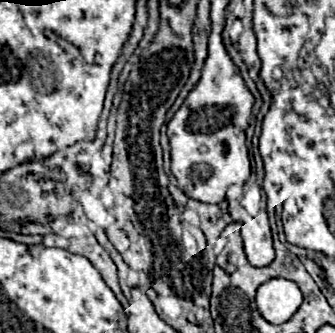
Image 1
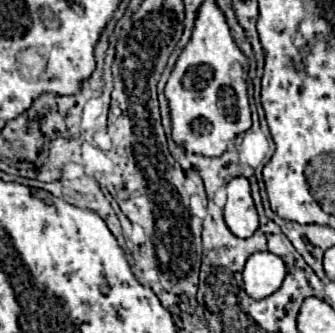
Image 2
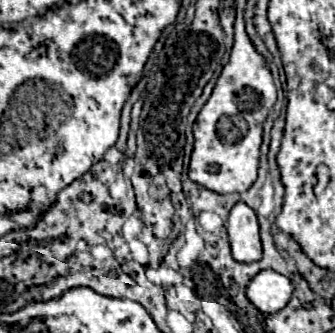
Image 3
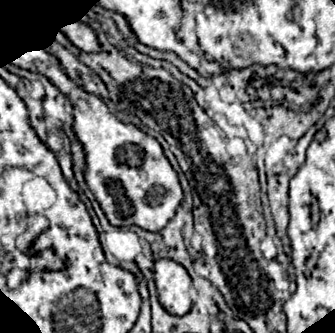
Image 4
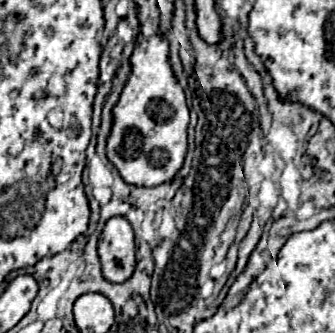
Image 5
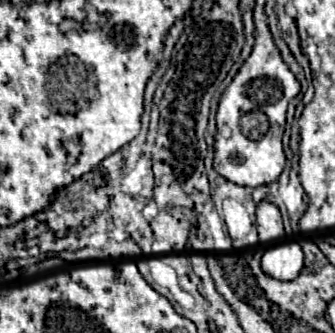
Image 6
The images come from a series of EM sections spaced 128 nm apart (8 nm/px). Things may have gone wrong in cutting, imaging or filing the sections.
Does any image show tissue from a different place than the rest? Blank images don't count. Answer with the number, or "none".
none

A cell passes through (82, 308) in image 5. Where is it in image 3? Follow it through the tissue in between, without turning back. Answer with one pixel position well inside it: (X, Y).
(269, 292)

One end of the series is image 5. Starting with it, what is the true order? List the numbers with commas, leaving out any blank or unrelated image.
5, 4, 2, 1, 6, 3

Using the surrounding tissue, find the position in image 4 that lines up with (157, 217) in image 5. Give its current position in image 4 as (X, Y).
(198, 241)

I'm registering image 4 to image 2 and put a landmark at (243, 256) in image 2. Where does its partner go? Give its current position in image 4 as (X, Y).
(190, 328)

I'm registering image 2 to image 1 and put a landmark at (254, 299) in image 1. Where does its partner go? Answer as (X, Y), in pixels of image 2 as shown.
(243, 269)

